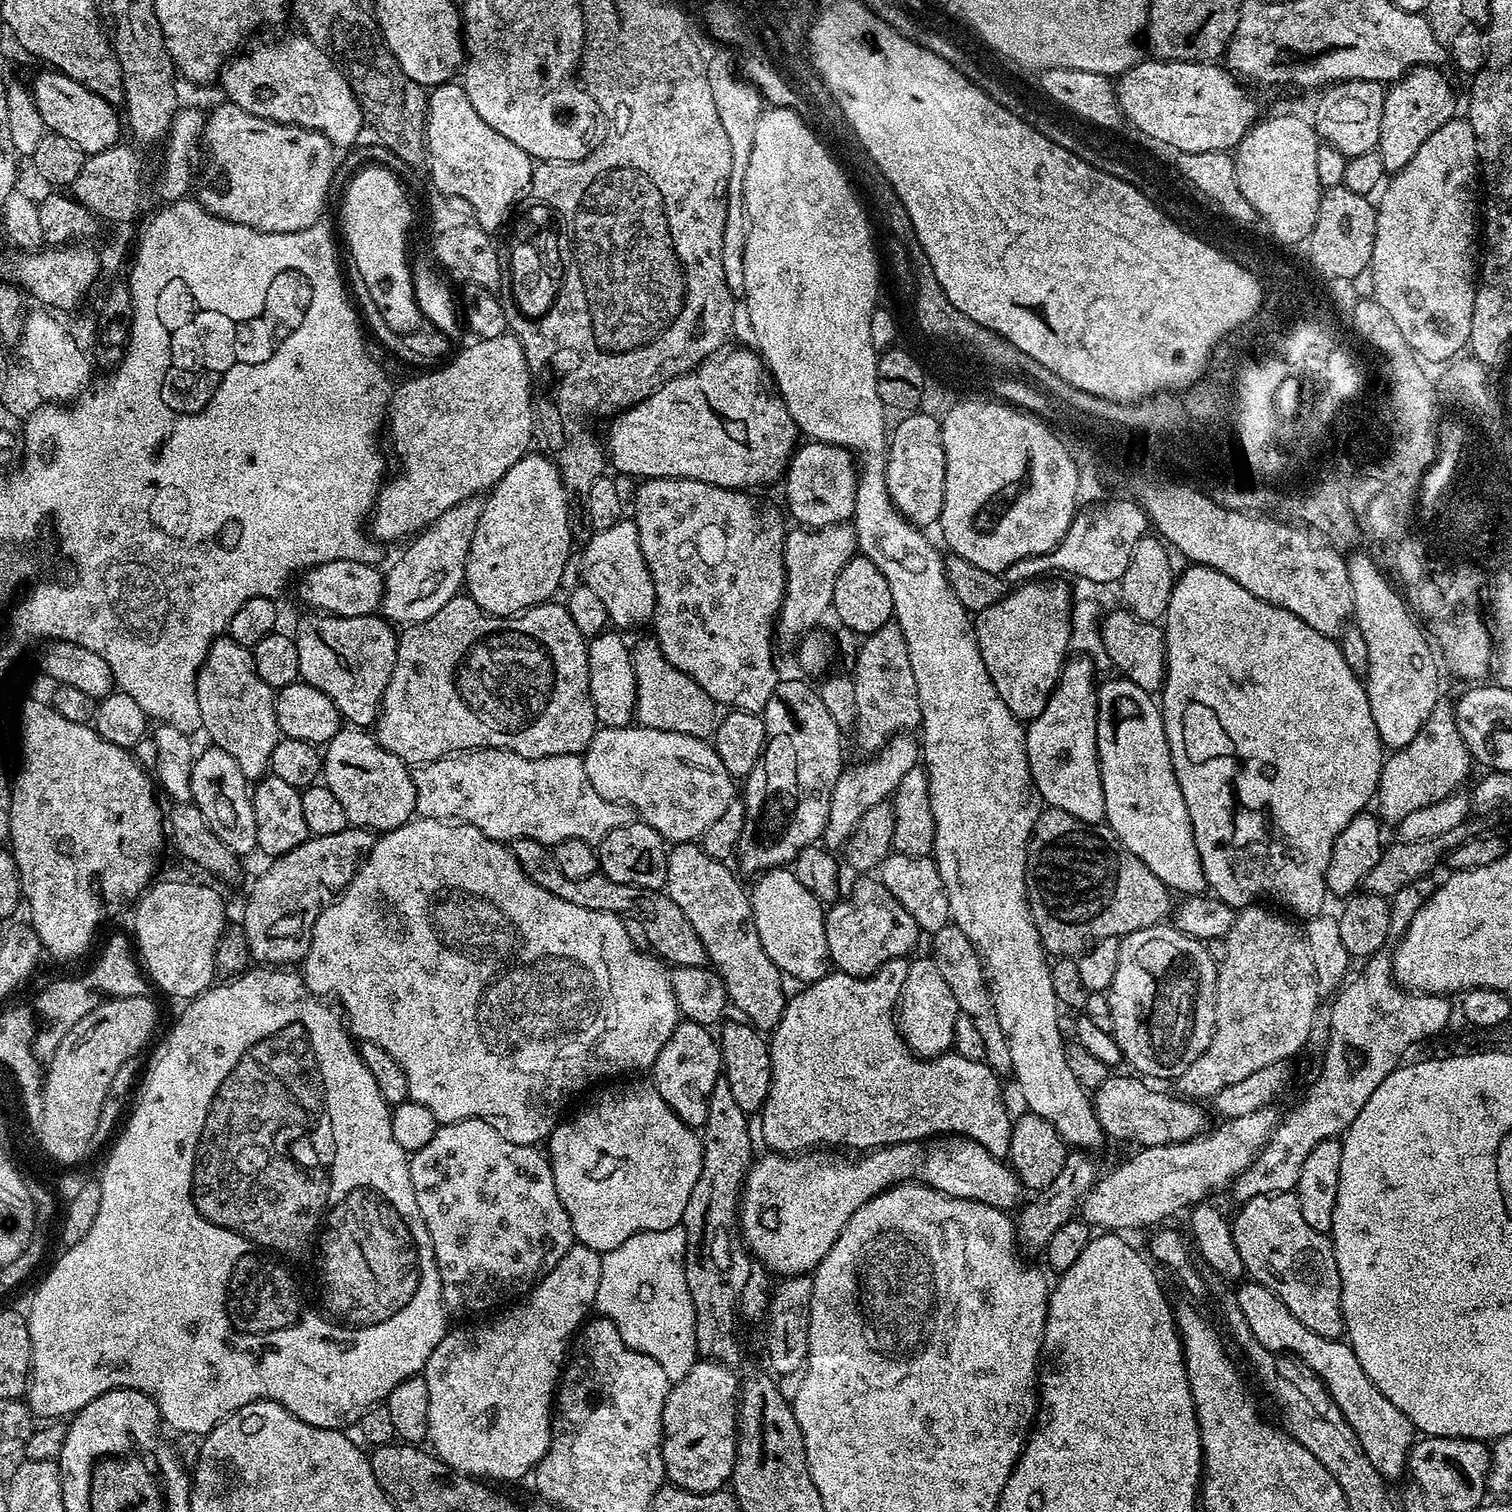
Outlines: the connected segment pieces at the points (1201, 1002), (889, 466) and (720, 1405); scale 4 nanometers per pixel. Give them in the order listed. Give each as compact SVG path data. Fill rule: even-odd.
M1168 922L1146 926L1120 937L1118 966L1106 993L1110 1002L1110 1014L1114 1014L1111 1035L1125 1061L1133 1064L1141 1077L1175 1081L1184 1073L1190 1062L1198 1058L1210 1046L1216 1032L1216 969L1217 961L1208 953L1201 941L1186 935Z
M925 410L900 418L890 432L886 453L886 486L894 506L917 526L935 525L946 498L946 454L942 450L940 420Z
M707 1358L697 1359L686 1378L675 1381L669 1387L666 1406L662 1410L664 1427L664 1475L677 1488L688 1492L719 1492L732 1479L736 1461L736 1418L740 1398L741 1381L731 1372L729 1365Z

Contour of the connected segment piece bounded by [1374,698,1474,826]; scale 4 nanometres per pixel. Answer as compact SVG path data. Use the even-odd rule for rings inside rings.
M1437 700L1430 718L1414 734L1414 740L1405 748L1395 749L1384 761L1374 797L1374 812L1385 825L1398 826L1406 814L1414 814L1414 810L1422 810L1453 795L1474 769L1472 755L1458 732L1453 705L1446 700Z

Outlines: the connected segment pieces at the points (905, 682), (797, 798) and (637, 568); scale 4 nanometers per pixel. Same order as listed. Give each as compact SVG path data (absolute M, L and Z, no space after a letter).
M895 622L883 624L878 630L867 633L861 640L864 641L860 644L860 653L856 656L856 672L854 671L854 698L858 702L858 718L854 735L856 735L857 746L864 751L864 754L875 754L897 732L908 732L921 727L920 699L918 686L914 682L914 666L910 666L906 634L902 634L900 625Z
M781 679L774 694L770 694L770 702L766 702L762 715L766 730L764 752L760 756L760 763L754 766L742 784L744 825L734 853L741 873L763 874L791 865L803 848L823 837L830 818L830 794L834 794L834 782L838 782L846 767L844 748L840 745L842 729L834 718L830 718L819 691L813 685L811 688L804 680Z
M622 518L604 531L595 531L586 541L582 556L582 582L606 607L609 621L617 627L647 623L656 605L653 579L642 557L635 521Z

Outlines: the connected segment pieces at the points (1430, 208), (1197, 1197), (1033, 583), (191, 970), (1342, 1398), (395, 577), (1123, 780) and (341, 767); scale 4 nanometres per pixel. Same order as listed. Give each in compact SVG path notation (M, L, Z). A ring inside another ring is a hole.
M1454 118L1443 124L1438 130L1434 130L1434 134L1430 134L1430 138L1426 138L1426 142L1422 142L1422 146L1418 146L1418 154L1414 154L1414 158L1410 158L1410 162L1406 162L1406 166L1402 166L1402 170L1395 173L1387 181L1383 191L1379 193L1381 196L1380 200L1378 199L1376 210L1376 237L1374 238L1374 250L1370 265L1371 295L1382 306L1382 310L1387 310L1390 313L1390 318L1394 318L1398 330L1402 330L1402 338L1406 338L1408 345L1416 351L1416 355L1425 361L1447 362L1453 356L1461 355L1468 348L1470 318L1474 318L1474 298L1478 287L1478 196L1476 200L1476 184L1478 188L1478 161L1476 159L1474 130L1466 118Z
M1269 1106L1262 1110L1254 1110L1254 1114L1246 1114L1246 1118L1224 1120L1221 1128L1213 1127L1203 1136L1186 1142L1155 1144L1149 1148L1141 1147L1125 1164L1118 1165L1109 1174L1108 1180L1100 1178L1096 1181L1093 1188L1079 1203L1079 1215L1085 1224L1095 1226L1100 1230L1144 1228L1147 1224L1163 1225L1167 1221L1164 1219L1174 1215L1183 1204L1195 1206L1212 1198L1215 1192L1222 1191L1224 1187L1225 1191L1236 1177L1242 1175L1252 1165L1252 1160L1267 1144L1270 1134L1277 1126L1278 1112L1275 1112L1276 1110L1275 1107Z
M1058 578L1032 579L1027 583L1017 584L1011 590L1005 591L998 602L986 606L986 610L975 613L974 627L979 653L983 664L999 697L1016 718L1029 722L1041 714L1045 704L1056 687L1062 667L1070 648L1070 626L1072 625L1072 606L1074 595Z
M184 880L153 883L135 901L136 936L142 967L151 983L168 996L191 1001L213 987L215 950L226 929L224 900L208 884L187 884Z
M1244 1282L1235 1289L1235 1294L1254 1338L1258 1338L1258 1342L1274 1354L1293 1352L1324 1383L1329 1398L1344 1415L1343 1423L1356 1435L1362 1450L1366 1450L1366 1458L1370 1458L1374 1470L1378 1470L1378 1474L1382 1474L1388 1482L1393 1482L1400 1475L1403 1477L1408 1467L1408 1451L1414 1443L1412 1423L1406 1414L1402 1414L1402 1410L1398 1410L1398 1406L1394 1406L1394 1402L1390 1402L1390 1398L1377 1390L1374 1382L1370 1382L1351 1344L1343 1339L1322 1338L1314 1334L1314 1330L1306 1330L1306 1326L1302 1326L1302 1322L1286 1310L1286 1302L1282 1302L1278 1294L1266 1290L1266 1286Z
M473 498L450 506L446 514L407 541L408 549L384 572L384 593L380 603L380 612L385 620L396 626L421 624L446 602L454 599L464 588L464 571L470 554L470 542L478 522L482 518L484 500Z
M1123 678L1099 685L1097 757L1100 760L1105 816L1114 834L1173 893L1205 891L1204 869L1190 826L1190 814L1174 774L1162 708L1153 693Z
M355 726L341 727L338 735L323 749L322 780L332 791L334 798L342 802L342 810L346 810L349 825L370 828L377 834L383 834L408 823L416 812L416 791L409 765L381 746L371 731Z

